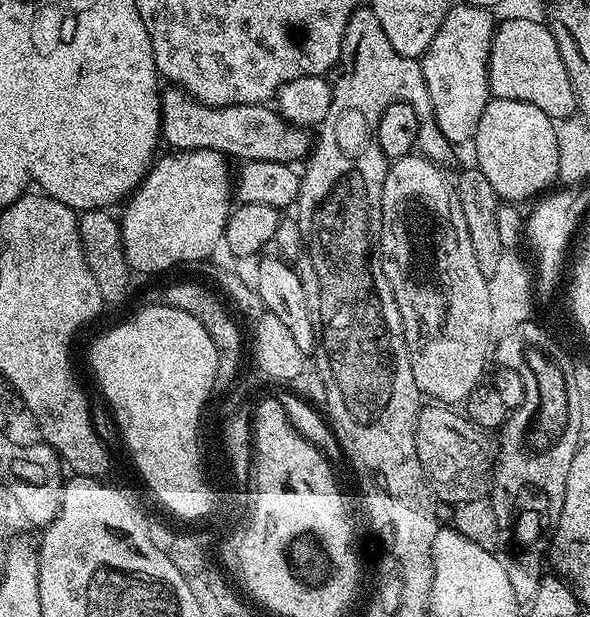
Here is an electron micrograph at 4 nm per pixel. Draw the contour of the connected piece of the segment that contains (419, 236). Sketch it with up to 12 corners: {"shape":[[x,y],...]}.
{"shape":[[390,164],[381,266],[415,383],[464,402],[491,357],[490,282],[454,182]]}

